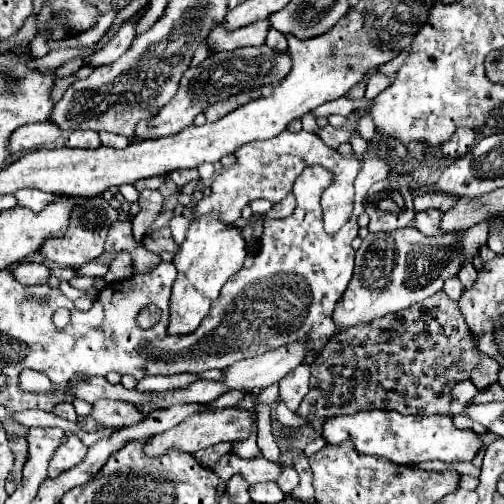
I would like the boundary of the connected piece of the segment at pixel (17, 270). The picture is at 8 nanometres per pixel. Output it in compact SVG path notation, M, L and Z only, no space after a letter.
M22 263L12 269L16 279L24 285L42 285L50 279L50 267L44 263Z

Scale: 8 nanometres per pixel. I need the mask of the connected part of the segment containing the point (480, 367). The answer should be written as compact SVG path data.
M478 351L478 357L480 357L480 363L472 369L470 381L472 381L478 389L484 389L484 387L488 387L490 383L496 383L496 381L498 381L500 365L498 365L494 359L490 359L488 355L480 353L480 351Z

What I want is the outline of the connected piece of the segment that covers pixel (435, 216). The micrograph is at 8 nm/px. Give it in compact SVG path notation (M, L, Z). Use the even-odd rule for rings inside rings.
M428 209L428 211L420 211L416 215L416 219L412 221L412 225L416 229L420 229L424 235L430 235L430 237L436 237L440 235L440 217L442 217L442 211L438 209Z

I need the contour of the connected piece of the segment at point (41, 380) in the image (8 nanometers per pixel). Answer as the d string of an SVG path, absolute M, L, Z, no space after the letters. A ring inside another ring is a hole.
M22 371L20 375L20 387L24 391L40 391L40 393L50 393L54 391L54 385L50 379L46 379L46 375L38 373L38 371Z

